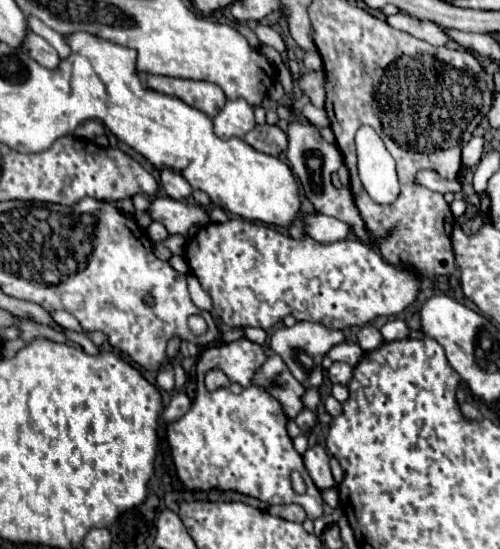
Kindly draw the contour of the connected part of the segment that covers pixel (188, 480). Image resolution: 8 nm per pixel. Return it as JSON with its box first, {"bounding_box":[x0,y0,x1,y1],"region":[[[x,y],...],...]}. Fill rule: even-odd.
{"bounding_box":[168,338,324,518],"region":[[[246,338],[206,348],[198,360],[196,370],[196,398],[190,410],[176,422],[168,424],[168,446],[176,466],[176,476],[186,490],[232,490],[266,504],[300,504],[308,518],[322,516],[324,500],[320,490],[308,476],[302,456],[294,450],[288,436],[288,418],[280,402],[268,394],[266,388],[252,382],[254,374],[266,362],[264,348]],[[220,368],[230,382],[240,384],[242,392],[232,394],[228,388],[208,392],[204,388],[204,374]],[[290,470],[298,470],[304,478],[306,492],[300,496],[290,486]]]}

